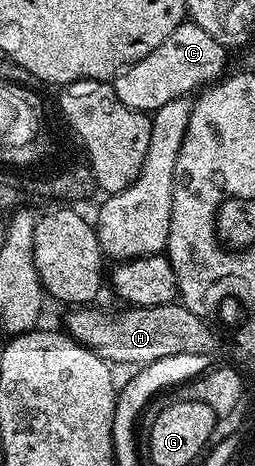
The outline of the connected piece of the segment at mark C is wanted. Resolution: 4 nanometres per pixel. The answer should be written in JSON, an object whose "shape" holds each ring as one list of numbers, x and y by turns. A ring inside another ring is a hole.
{"shape":[[184,21,171,33,171,37,167,37,167,41,163,41,163,45,151,49,147,57,120,71,112,80,113,88,123,105,136,111,154,113,166,105,167,101,188,96,220,80,226,74,225,55,227,48,215,41,215,37,207,33,207,29,203,29,198,23]]}

